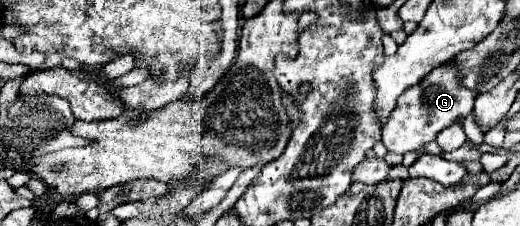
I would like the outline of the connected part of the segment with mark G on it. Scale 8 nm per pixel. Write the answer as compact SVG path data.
M442 63L442 67L430 71L418 85L410 87L404 95L398 97L396 109L392 111L390 119L382 125L382 143L388 151L404 155L422 147L428 141L434 141L438 131L458 121L464 121L464 117L472 113L472 103L476 95L476 91L462 87L460 67L456 63Z

